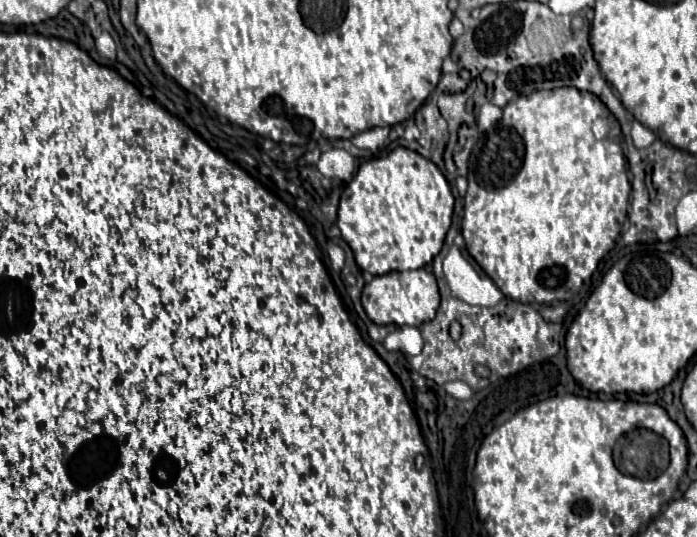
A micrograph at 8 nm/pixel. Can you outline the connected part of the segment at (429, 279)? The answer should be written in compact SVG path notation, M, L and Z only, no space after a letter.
M427 268L407 270L407 272L389 272L375 276L361 294L363 308L375 324L397 324L397 326L419 326L425 320L433 320L439 308L439 290L437 280Z

